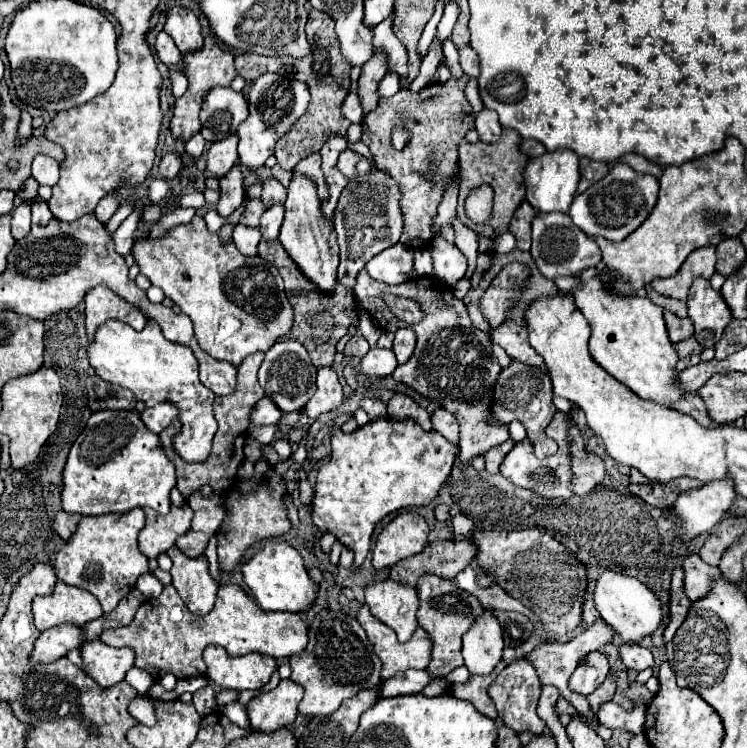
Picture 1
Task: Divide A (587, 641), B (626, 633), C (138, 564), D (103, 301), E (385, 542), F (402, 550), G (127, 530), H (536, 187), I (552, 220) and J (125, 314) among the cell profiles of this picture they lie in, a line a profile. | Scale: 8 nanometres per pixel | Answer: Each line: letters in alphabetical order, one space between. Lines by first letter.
A
B
C G
D J
E F
H
I

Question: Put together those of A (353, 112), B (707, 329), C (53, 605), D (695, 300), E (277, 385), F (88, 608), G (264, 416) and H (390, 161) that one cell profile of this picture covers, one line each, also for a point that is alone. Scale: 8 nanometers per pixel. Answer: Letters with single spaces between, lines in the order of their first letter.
A
B D
C F
E
G
H

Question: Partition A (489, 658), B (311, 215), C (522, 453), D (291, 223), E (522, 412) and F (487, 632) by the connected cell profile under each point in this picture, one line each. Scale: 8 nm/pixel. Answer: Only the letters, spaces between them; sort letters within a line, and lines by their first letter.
A F
B D
C
E

